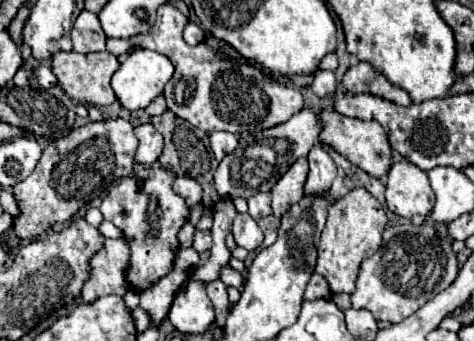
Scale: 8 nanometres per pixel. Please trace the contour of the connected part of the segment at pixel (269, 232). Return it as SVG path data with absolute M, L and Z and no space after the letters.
M270 215L270 217L264 217L262 221L258 221L258 225L260 225L260 229L266 235L262 247L270 247L276 241L276 233L278 233L278 227L280 227L280 219L276 219L274 215Z

